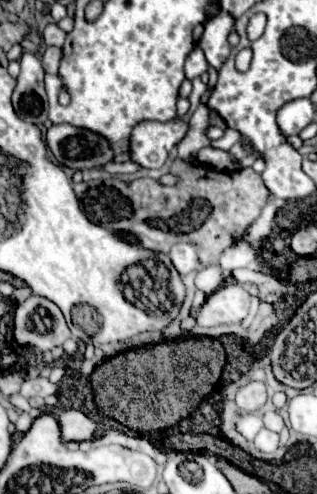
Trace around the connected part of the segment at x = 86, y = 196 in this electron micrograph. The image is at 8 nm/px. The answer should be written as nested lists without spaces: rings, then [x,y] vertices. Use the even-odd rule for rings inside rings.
[[[174,159],[172,165],[174,165],[174,177],[178,179],[176,185],[172,187],[160,185],[154,179],[134,179],[130,183],[120,179],[92,179],[92,181],[82,181],[74,185],[74,191],[86,217],[92,223],[96,225],[100,223],[100,227],[110,231],[132,233],[144,249],[150,249],[156,253],[168,253],[168,249],[178,241],[192,241],[202,249],[204,265],[216,263],[220,253],[228,249],[232,243],[236,243],[238,239],[242,239],[248,225],[252,225],[258,219],[270,191],[264,185],[262,177],[250,167],[242,171],[216,171],[212,167],[208,169],[202,163],[188,163],[184,159]]]

